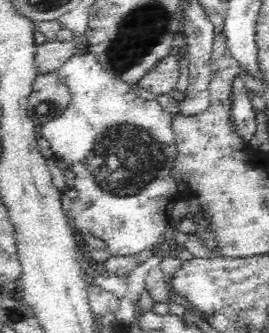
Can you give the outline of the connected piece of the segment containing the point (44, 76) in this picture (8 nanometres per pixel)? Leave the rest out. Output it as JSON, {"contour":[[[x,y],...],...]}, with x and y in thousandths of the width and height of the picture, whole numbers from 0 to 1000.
{"contour":[[[216,216],[152,219],[119,255],[104,348],[141,378],[230,345],[264,300],[264,273],[216,231]]]}

